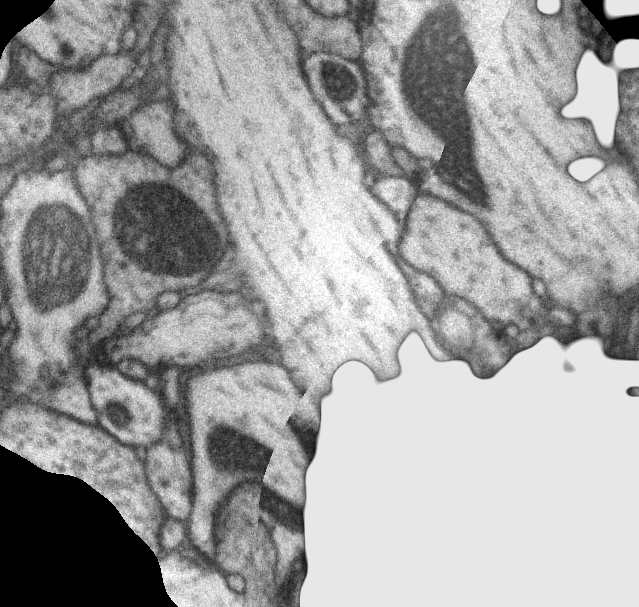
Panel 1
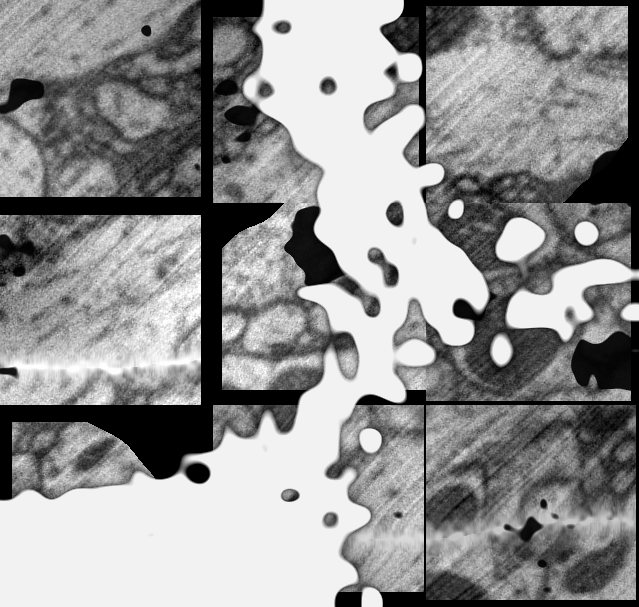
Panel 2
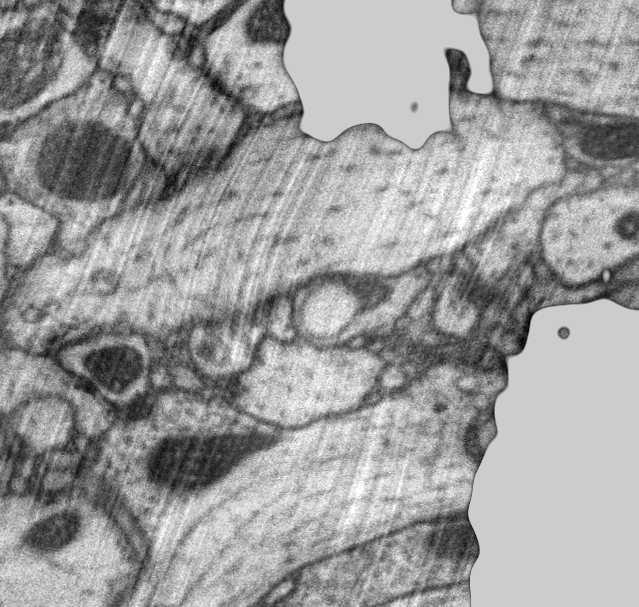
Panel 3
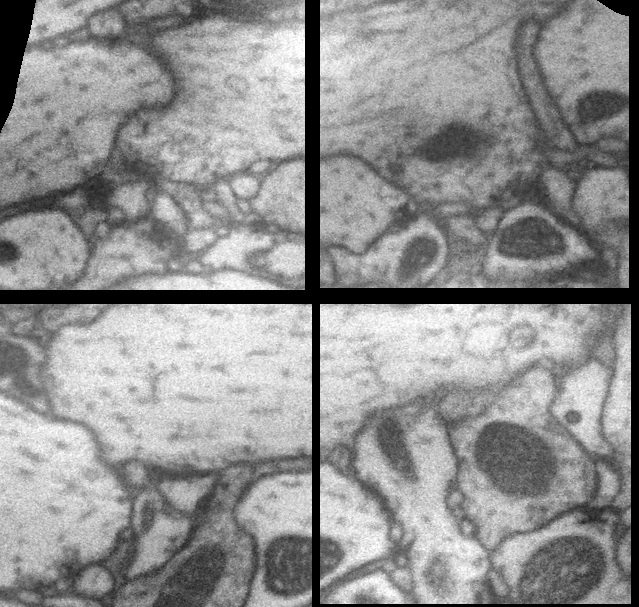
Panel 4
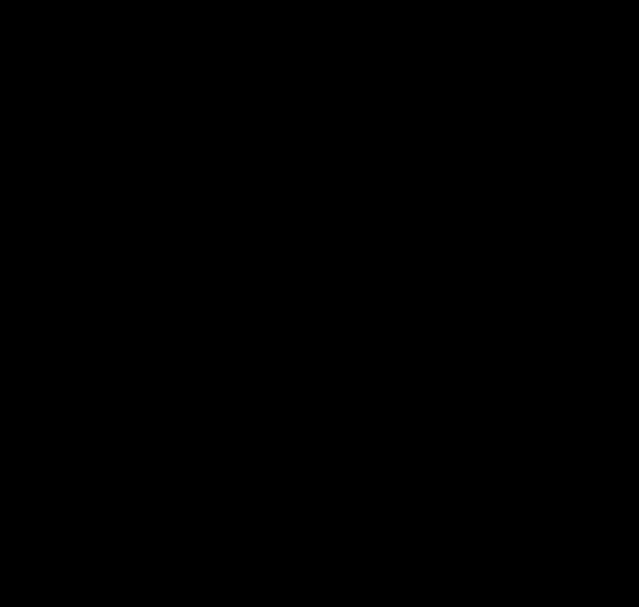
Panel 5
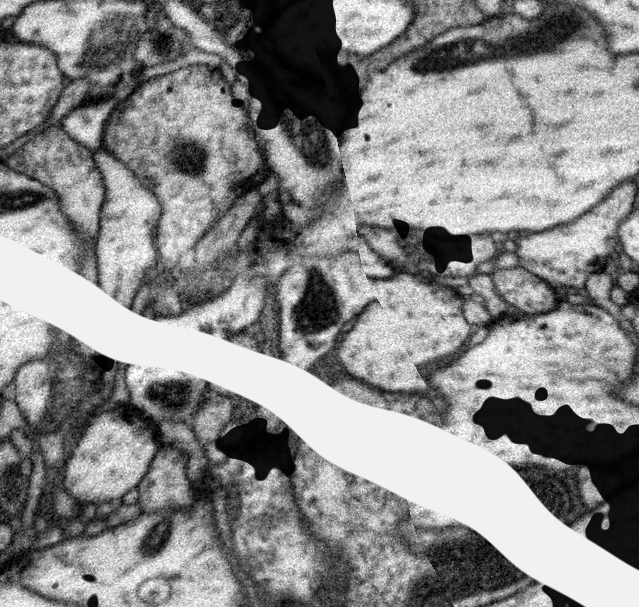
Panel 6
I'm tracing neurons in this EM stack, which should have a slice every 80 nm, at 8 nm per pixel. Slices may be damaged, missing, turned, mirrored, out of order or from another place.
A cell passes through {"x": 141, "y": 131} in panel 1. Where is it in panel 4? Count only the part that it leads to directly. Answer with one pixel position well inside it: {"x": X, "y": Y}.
{"x": 576, "y": 406}

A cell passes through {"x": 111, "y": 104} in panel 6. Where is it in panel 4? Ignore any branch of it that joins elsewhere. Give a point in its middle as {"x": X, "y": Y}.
{"x": 606, "y": 476}

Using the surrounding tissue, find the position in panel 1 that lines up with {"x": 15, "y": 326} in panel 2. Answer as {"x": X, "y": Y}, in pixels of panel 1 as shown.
{"x": 318, "y": 292}

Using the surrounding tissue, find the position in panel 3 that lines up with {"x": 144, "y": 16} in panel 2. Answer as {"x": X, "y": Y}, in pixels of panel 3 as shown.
{"x": 374, "y": 246}

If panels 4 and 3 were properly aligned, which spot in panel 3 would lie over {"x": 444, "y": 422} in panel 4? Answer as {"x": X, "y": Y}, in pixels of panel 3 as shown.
{"x": 160, "y": 179}

